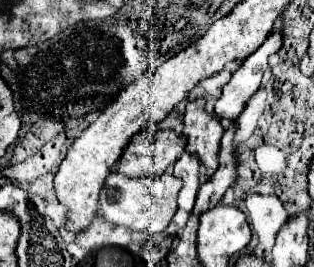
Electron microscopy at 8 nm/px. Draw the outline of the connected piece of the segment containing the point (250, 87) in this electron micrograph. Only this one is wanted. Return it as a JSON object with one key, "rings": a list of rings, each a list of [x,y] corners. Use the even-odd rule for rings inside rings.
{"rings":[[[270,35],[234,73],[230,83],[222,89],[222,97],[216,101],[214,117],[218,121],[236,121],[238,115],[244,111],[248,99],[258,91],[262,73],[268,67],[268,57],[282,47],[282,35]]]}

